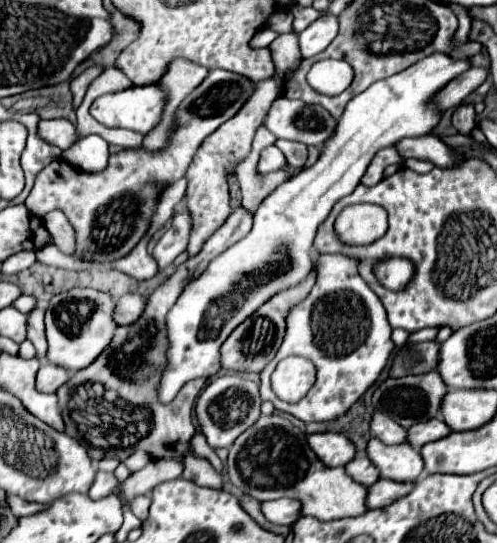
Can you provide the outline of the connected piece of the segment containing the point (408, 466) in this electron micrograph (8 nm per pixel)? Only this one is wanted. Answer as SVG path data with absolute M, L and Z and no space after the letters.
M377 437L367 441L367 455L381 471L381 477L393 481L415 481L423 471L423 459L411 445L385 445Z

